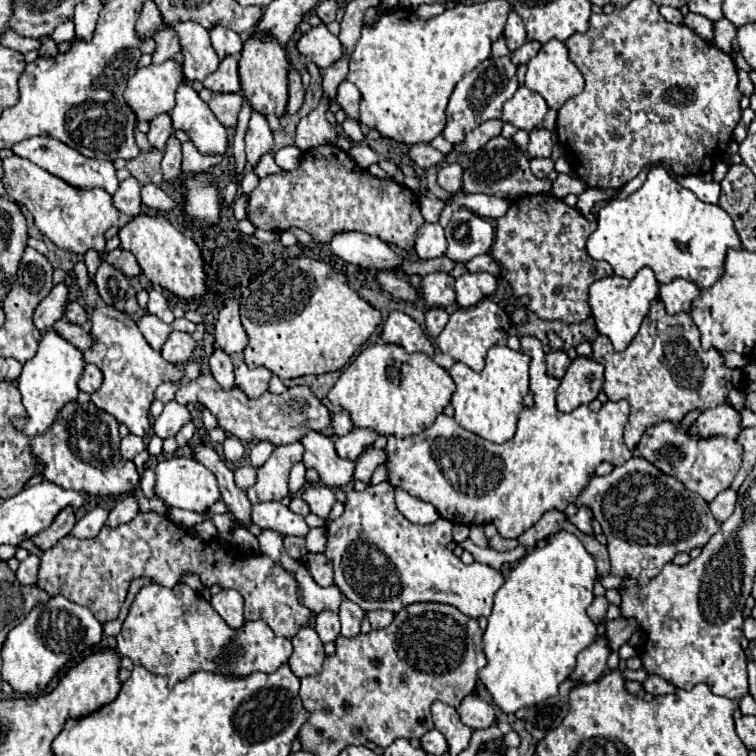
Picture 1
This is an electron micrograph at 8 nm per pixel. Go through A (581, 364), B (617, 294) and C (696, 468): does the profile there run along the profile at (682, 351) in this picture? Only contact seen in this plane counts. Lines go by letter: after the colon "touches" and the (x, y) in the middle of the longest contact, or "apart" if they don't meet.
A: touches (603, 368)
B: touches (635, 334)
C: touches (652, 425)

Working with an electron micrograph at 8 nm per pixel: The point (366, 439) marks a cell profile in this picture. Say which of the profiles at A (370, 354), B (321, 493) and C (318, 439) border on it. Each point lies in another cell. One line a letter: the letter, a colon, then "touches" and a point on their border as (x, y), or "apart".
A: touches (368, 428)
B: apart
C: touches (337, 452)

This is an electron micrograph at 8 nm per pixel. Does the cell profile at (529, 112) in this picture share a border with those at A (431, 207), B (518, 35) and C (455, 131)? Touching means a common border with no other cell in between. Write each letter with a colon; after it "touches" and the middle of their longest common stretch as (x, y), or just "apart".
A: apart
B: apart
C: touches (507, 100)

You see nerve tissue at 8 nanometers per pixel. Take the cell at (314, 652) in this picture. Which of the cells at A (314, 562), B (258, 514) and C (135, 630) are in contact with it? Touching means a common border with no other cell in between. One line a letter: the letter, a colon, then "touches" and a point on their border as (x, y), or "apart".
A: apart
B: apart
C: touches (292, 650)

